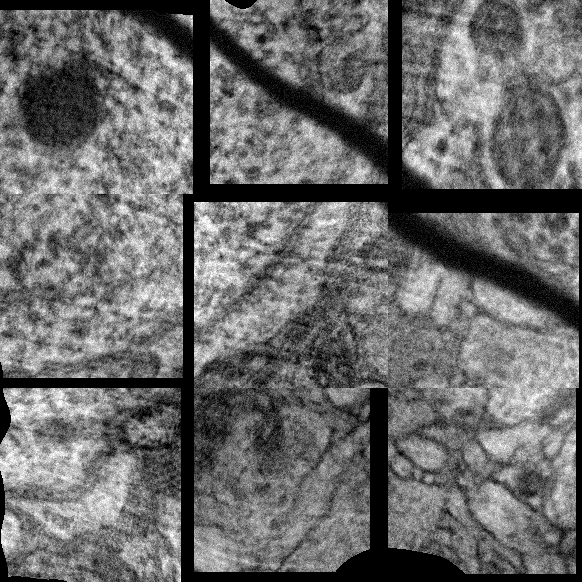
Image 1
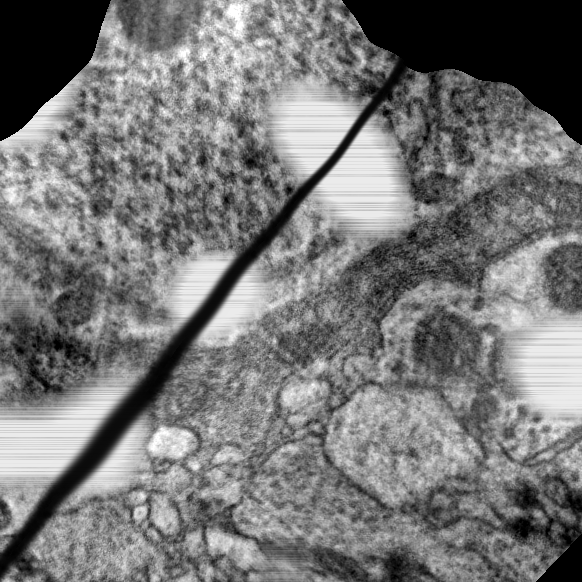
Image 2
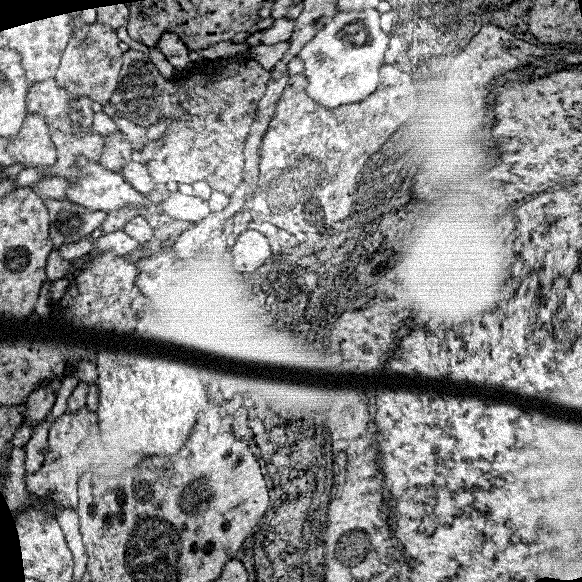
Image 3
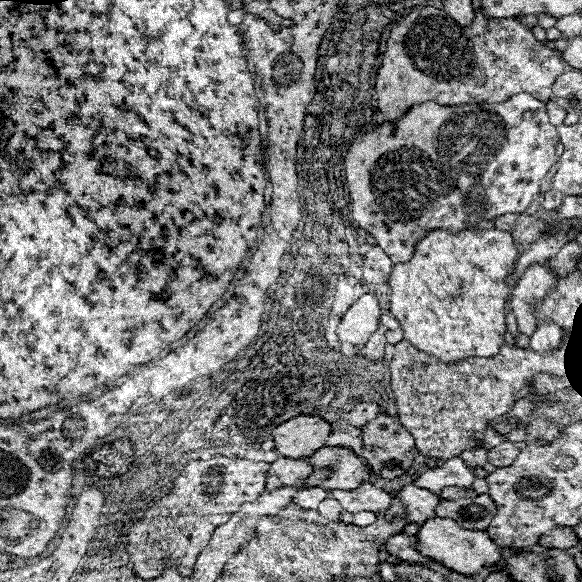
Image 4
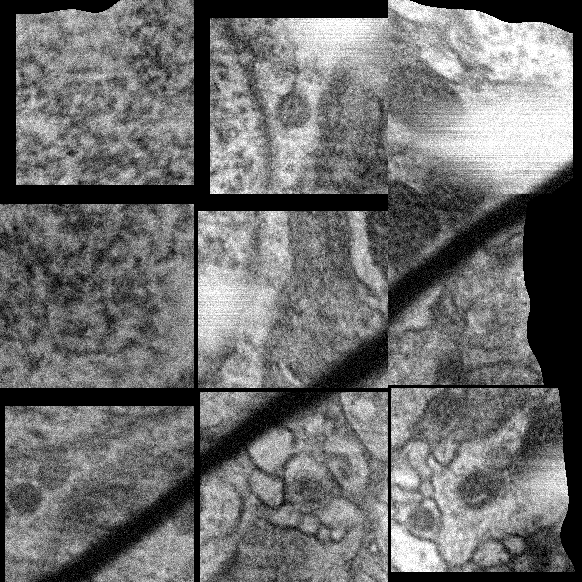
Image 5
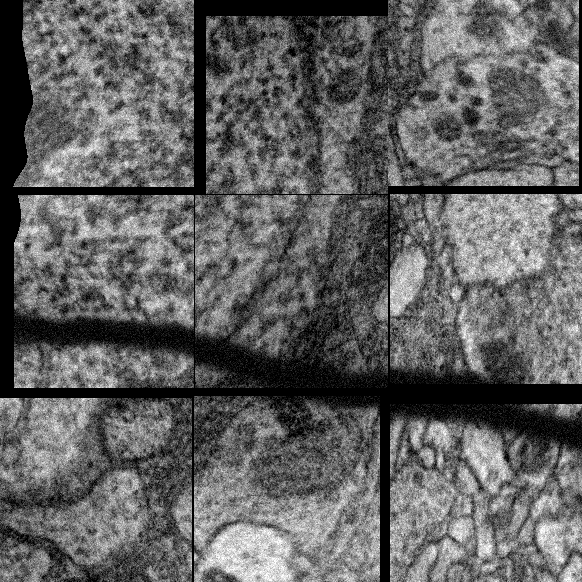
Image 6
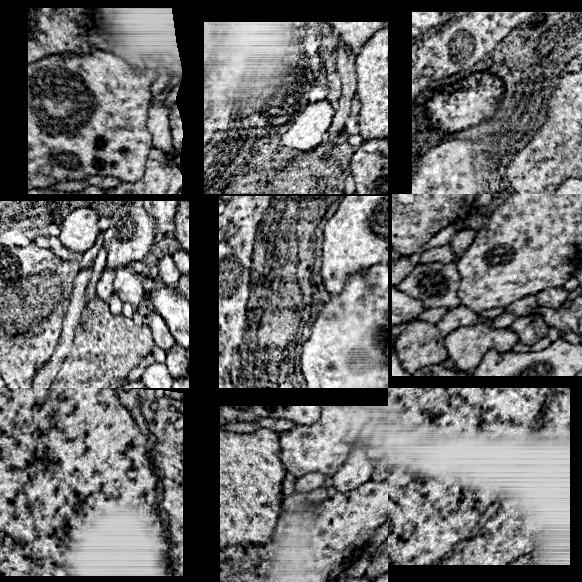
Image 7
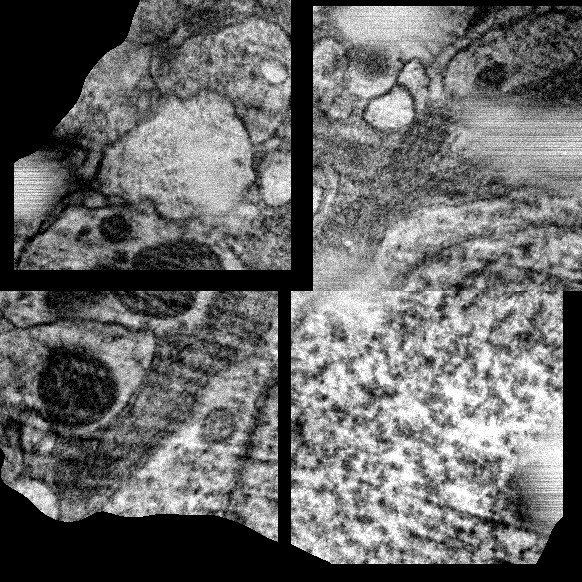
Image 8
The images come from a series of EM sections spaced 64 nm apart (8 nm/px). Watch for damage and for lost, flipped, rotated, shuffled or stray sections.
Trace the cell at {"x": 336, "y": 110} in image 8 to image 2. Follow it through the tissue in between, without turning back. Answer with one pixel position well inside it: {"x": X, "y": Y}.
{"x": 230, "y": 455}

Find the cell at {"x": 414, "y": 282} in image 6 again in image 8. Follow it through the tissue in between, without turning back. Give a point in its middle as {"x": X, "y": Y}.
{"x": 283, "y": 174}

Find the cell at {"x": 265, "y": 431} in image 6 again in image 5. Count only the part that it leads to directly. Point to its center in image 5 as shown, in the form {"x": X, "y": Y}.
{"x": 171, "y": 528}

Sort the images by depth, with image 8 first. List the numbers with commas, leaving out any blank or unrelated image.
8, 5, 4, 2, 1, 3, 7, 6

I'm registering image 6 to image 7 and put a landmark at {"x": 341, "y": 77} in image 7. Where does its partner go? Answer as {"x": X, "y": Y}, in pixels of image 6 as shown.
{"x": 432, "y": 221}

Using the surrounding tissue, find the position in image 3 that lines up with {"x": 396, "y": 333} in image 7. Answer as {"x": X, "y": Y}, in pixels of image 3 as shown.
{"x": 105, "y": 169}

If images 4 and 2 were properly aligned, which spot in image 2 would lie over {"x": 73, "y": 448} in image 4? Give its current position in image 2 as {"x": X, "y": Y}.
{"x": 46, "y": 329}

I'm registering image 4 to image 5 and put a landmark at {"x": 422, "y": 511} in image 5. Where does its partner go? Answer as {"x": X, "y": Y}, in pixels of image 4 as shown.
{"x": 474, "y": 507}

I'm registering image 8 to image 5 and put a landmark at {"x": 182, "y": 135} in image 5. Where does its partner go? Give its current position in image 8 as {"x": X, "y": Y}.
{"x": 345, "y": 425}

